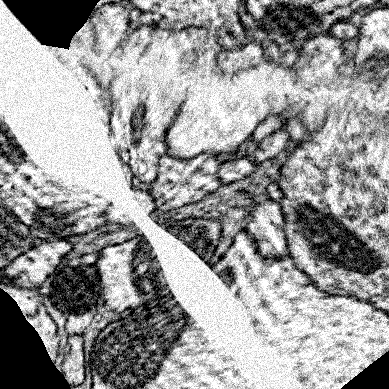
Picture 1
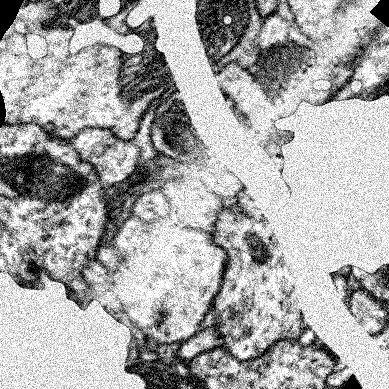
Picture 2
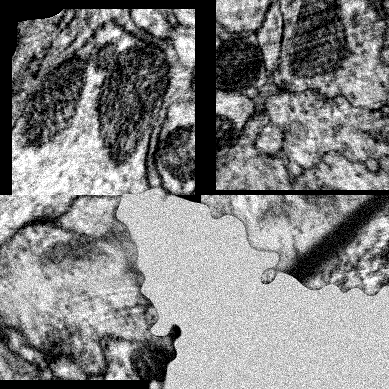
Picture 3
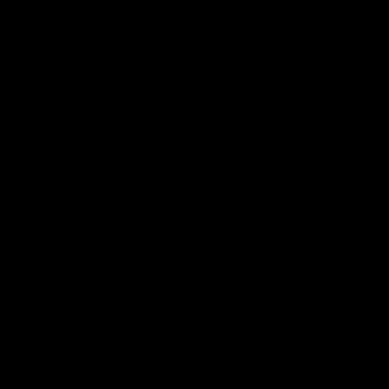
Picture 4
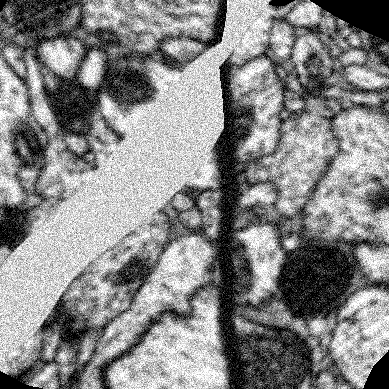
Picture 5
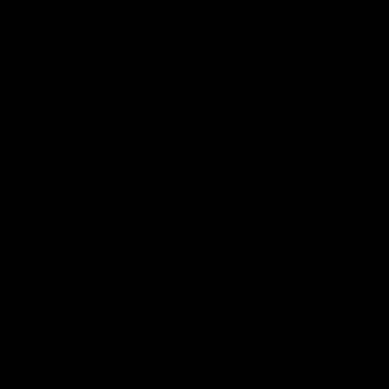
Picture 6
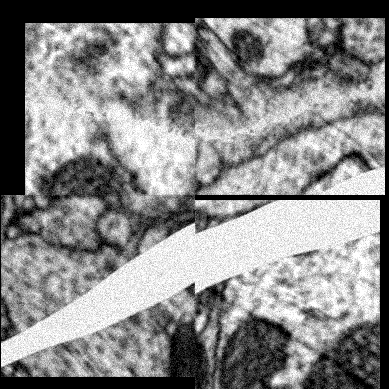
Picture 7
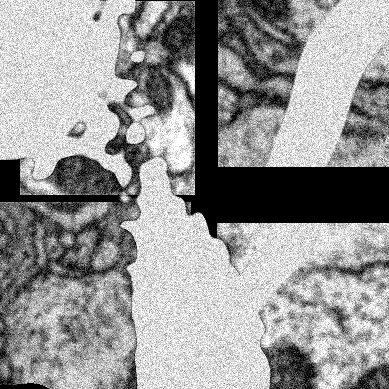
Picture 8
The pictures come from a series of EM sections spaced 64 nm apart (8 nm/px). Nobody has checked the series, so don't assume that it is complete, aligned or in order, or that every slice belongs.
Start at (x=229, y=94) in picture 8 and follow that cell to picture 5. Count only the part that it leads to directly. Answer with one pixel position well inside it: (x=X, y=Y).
(x=193, y=218)

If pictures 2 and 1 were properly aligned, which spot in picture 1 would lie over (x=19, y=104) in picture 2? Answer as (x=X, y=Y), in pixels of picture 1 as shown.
(x=329, y=310)

